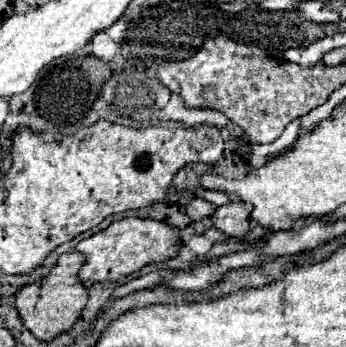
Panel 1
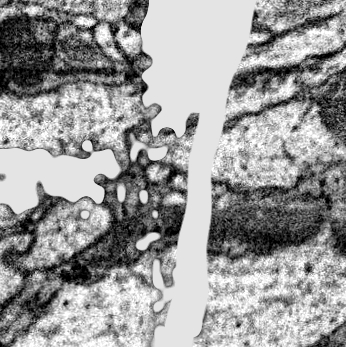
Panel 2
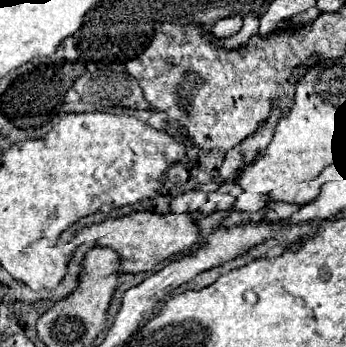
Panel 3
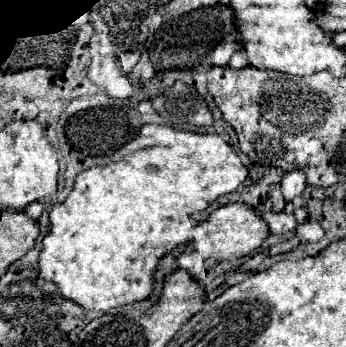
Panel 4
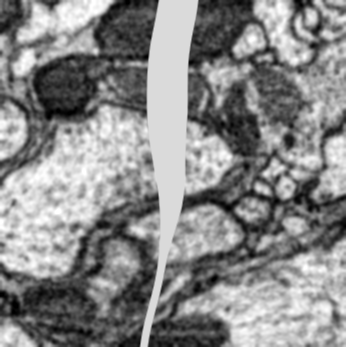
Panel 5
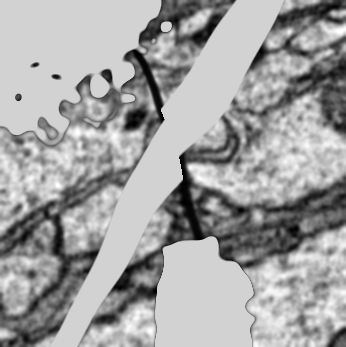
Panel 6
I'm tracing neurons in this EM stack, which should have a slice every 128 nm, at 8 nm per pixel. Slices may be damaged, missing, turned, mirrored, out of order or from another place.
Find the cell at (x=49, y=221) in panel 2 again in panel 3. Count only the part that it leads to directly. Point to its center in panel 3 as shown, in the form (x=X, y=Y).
(x=143, y=242)

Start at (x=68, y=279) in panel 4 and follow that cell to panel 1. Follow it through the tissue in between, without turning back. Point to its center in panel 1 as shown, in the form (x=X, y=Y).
(x=57, y=192)

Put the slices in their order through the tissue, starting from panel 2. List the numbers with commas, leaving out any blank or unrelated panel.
2, 6, 1, 3, 5, 4

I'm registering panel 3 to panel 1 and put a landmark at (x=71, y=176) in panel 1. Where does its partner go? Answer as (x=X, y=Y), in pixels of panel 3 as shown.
(x=38, y=168)

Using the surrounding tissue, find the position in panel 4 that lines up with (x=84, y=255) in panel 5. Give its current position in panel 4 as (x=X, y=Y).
(x=126, y=286)

